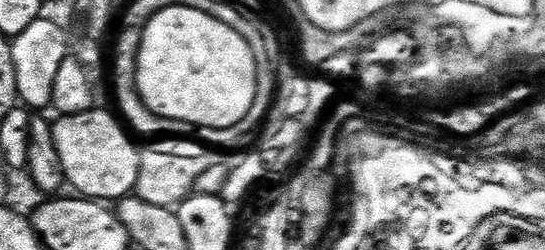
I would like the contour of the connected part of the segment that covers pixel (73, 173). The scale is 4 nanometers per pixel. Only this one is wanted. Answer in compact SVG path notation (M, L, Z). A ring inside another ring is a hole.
M92 109L76 115L65 115L56 118L53 123L53 141L57 145L57 154L61 156L61 169L68 188L78 193L84 199L96 201L118 201L126 199L134 192L137 185L137 173L139 172L140 148L135 148L136 140L125 130L124 124L114 114L107 111Z

